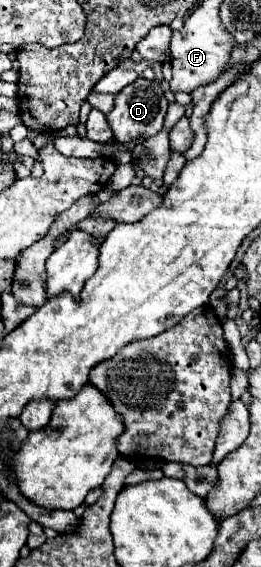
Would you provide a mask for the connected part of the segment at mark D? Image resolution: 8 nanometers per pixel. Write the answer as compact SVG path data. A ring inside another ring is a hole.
M138 78L116 94L114 108L110 110L110 114L106 118L108 118L108 124L114 132L114 138L118 142L126 144L126 142L132 142L140 136L148 138L148 136L158 134L158 130L162 130L162 126L164 126L166 108L168 108L168 100L160 88L160 82L158 80L150 82L146 78Z

